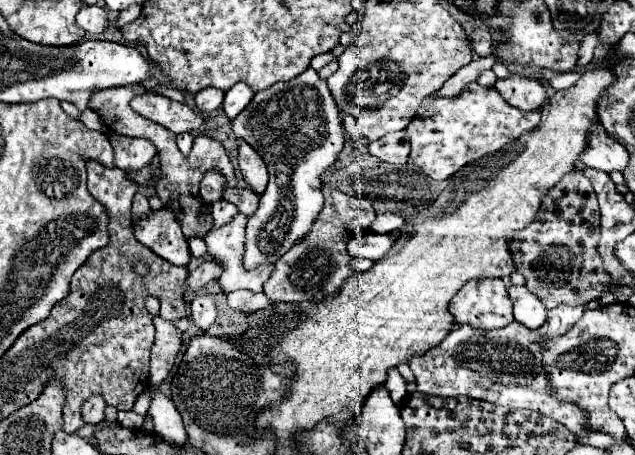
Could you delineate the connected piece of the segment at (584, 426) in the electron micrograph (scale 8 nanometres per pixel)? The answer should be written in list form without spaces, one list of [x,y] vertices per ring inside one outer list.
[[[556,306],[548,310],[546,322],[530,330],[520,322],[510,322],[504,328],[496,330],[476,330],[474,326],[458,326],[452,330],[438,346],[428,350],[422,356],[410,358],[410,368],[416,376],[416,386],[424,394],[436,396],[470,396],[496,406],[506,408],[528,408],[556,422],[562,422],[568,430],[578,436],[588,436],[588,422],[584,422],[584,410],[580,406],[572,406],[572,402],[560,402],[548,390],[548,376],[542,366],[542,338],[556,338],[570,330],[572,324],[578,322],[586,308],[584,306]]]

